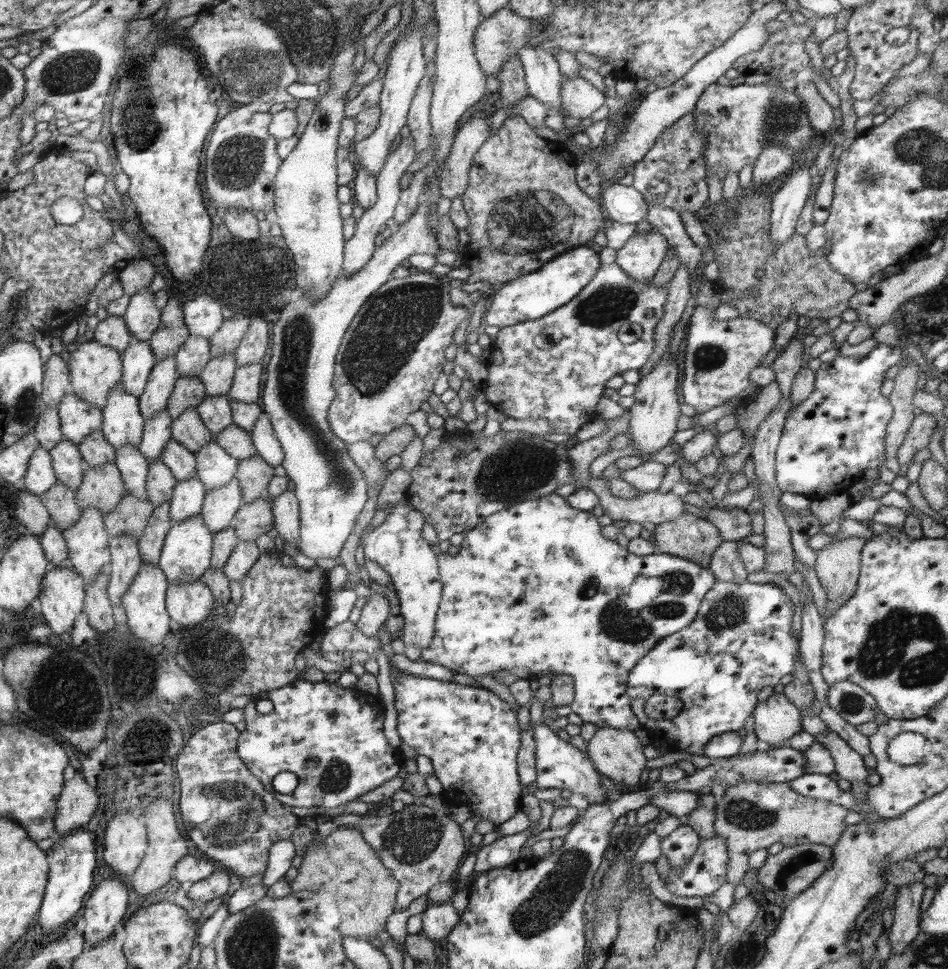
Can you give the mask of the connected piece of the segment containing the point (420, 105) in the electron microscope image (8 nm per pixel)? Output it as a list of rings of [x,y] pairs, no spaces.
[[[427,73],[417,88],[407,114],[407,124],[412,134],[412,139],[414,139],[416,156],[430,147],[432,125],[430,124],[429,110],[433,95],[432,85],[430,75]]]

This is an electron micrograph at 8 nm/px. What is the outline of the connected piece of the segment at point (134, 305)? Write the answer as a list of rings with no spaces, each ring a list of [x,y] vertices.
[[[150,286],[130,298],[129,305],[122,318],[134,339],[149,341],[161,324],[160,310],[154,306],[156,293]]]

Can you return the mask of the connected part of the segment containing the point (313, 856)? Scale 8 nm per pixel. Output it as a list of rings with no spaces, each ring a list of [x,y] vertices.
[[[347,825],[338,826],[335,831],[326,837],[322,845],[319,845],[314,839],[311,847],[308,847],[302,857],[303,861],[297,868],[299,873],[294,879],[291,879],[292,891],[325,891],[336,897],[341,912],[340,931],[345,937],[369,940],[369,938],[374,938],[380,930],[384,930],[388,916],[394,914],[394,906],[397,906],[396,892],[399,892],[401,882],[398,879],[394,880],[393,872],[385,867],[385,863],[381,860],[377,849],[365,840],[358,829],[352,829]]]

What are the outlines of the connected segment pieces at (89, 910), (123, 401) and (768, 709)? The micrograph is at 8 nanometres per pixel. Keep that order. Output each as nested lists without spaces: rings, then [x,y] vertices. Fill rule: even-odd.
[[[115,877],[99,881],[98,888],[86,899],[83,922],[86,924],[85,944],[95,946],[114,934],[116,924],[128,908],[128,888]]]
[[[119,385],[110,392],[102,412],[104,426],[100,430],[115,450],[123,446],[140,447],[146,418],[142,416],[138,396],[125,392]]]
[[[774,692],[770,699],[757,704],[754,732],[758,740],[771,747],[787,745],[788,740],[803,730],[802,712],[784,694]]]

